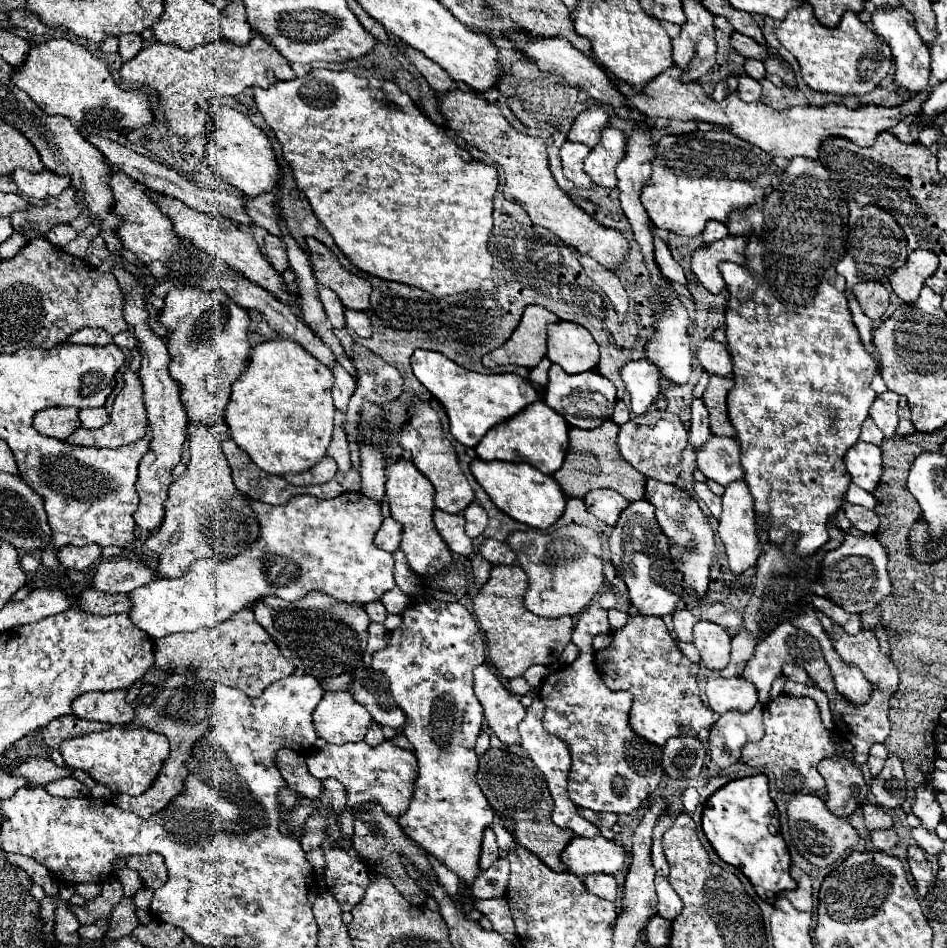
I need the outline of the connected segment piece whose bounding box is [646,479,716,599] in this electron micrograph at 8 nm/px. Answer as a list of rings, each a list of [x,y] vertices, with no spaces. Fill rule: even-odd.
[[[656,479],[646,481],[646,499],[656,507],[656,519],[662,529],[662,533],[670,541],[670,555],[676,561],[678,571],[684,575],[682,577],[682,587],[684,593],[694,595],[694,597],[704,597],[710,587],[710,565],[714,559],[714,531],[708,523],[706,513],[698,507],[698,503],[686,495],[686,491],[660,483]]]

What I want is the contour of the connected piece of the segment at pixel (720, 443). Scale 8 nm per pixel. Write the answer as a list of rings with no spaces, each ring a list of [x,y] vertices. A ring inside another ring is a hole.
[[[710,435],[710,439],[696,451],[698,469],[720,485],[742,479],[744,471],[740,467],[740,445],[734,437]]]

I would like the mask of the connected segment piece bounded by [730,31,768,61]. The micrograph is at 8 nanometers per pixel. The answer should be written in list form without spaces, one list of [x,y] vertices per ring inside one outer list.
[[[738,31],[732,33],[732,37],[730,37],[730,45],[732,45],[732,49],[734,49],[736,53],[740,53],[740,55],[746,57],[746,59],[758,59],[758,61],[764,61],[764,57],[766,57],[766,53],[768,53],[766,47],[758,45],[754,39],[750,39],[750,37],[746,37],[746,35],[738,33]]]

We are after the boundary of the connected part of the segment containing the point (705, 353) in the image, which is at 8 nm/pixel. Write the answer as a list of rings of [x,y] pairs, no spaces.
[[[714,339],[702,341],[698,345],[696,357],[698,357],[700,365],[704,367],[704,371],[708,371],[708,373],[716,373],[716,375],[730,375],[732,373],[732,359],[730,359],[726,345],[722,345]]]

